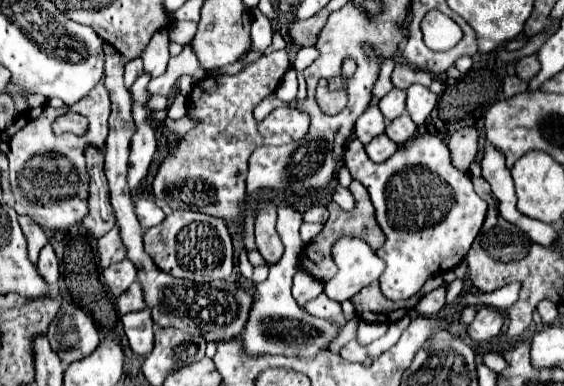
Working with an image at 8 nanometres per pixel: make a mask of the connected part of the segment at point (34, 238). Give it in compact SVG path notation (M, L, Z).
M26 215L18 217L18 221L20 221L20 227L22 227L24 237L26 237L26 241L28 241L28 257L30 257L32 263L36 263L40 249L48 243L46 233L42 231L42 227L40 227L38 223L34 223L34 221L32 221L30 217L26 217Z

